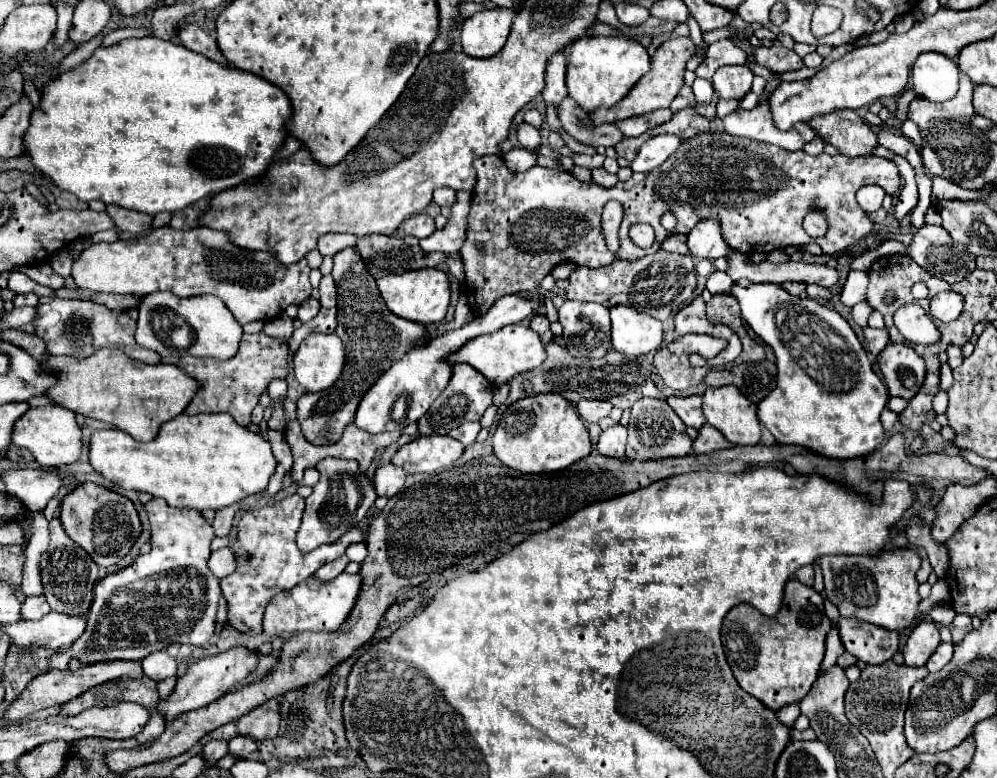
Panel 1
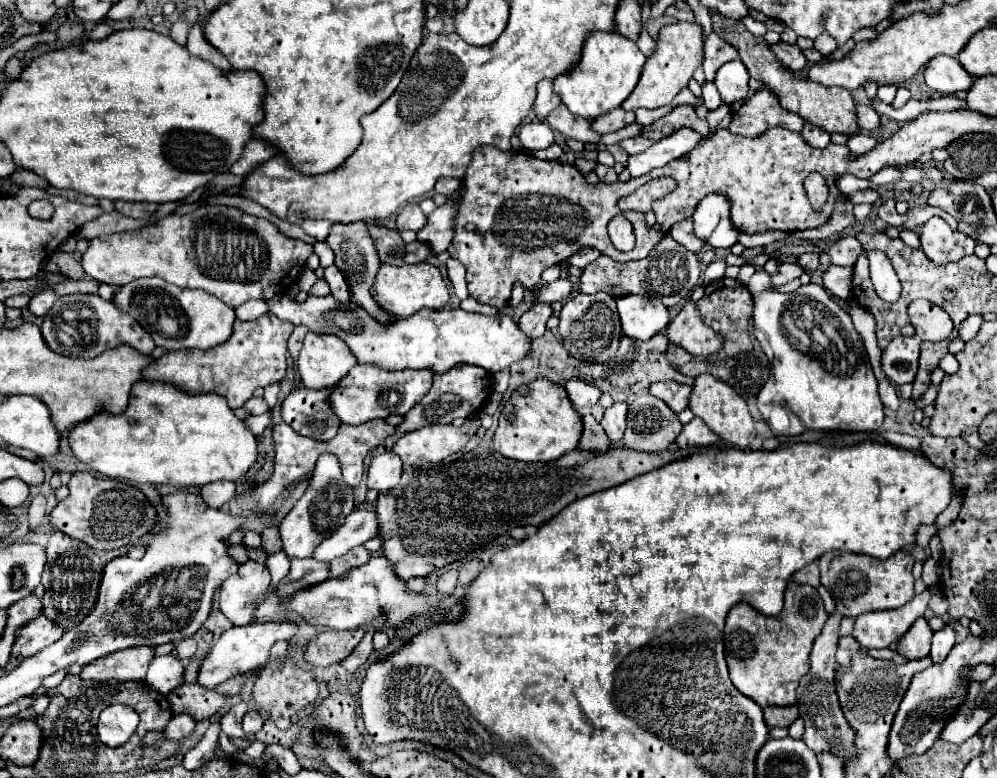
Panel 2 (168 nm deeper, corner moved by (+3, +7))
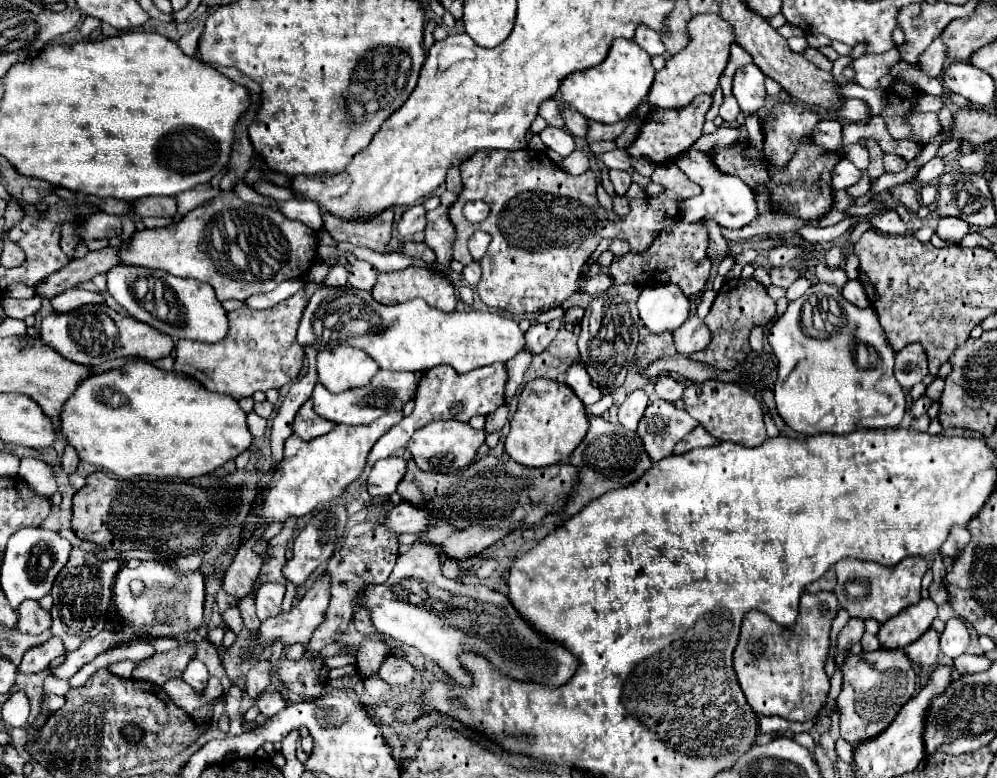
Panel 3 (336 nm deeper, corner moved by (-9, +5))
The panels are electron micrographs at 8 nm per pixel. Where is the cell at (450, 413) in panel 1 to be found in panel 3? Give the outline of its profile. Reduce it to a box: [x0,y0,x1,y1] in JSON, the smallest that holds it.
[368,365,506,465]

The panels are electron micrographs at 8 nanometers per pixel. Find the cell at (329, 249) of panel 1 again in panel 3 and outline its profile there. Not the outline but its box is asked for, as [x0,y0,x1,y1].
[280,199,324,231]

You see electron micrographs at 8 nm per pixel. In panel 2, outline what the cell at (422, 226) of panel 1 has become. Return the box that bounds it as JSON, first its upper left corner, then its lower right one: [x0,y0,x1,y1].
[396,203,426,231]

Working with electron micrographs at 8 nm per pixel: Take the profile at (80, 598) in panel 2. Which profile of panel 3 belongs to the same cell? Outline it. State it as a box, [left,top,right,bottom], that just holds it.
[50,547,120,651]

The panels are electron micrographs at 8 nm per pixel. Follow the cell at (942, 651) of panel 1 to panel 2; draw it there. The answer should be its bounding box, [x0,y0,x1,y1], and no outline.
[930,625,956,663]

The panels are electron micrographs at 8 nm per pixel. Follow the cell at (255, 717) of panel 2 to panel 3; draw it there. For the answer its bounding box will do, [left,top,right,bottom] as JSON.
[256,693,286,719]

